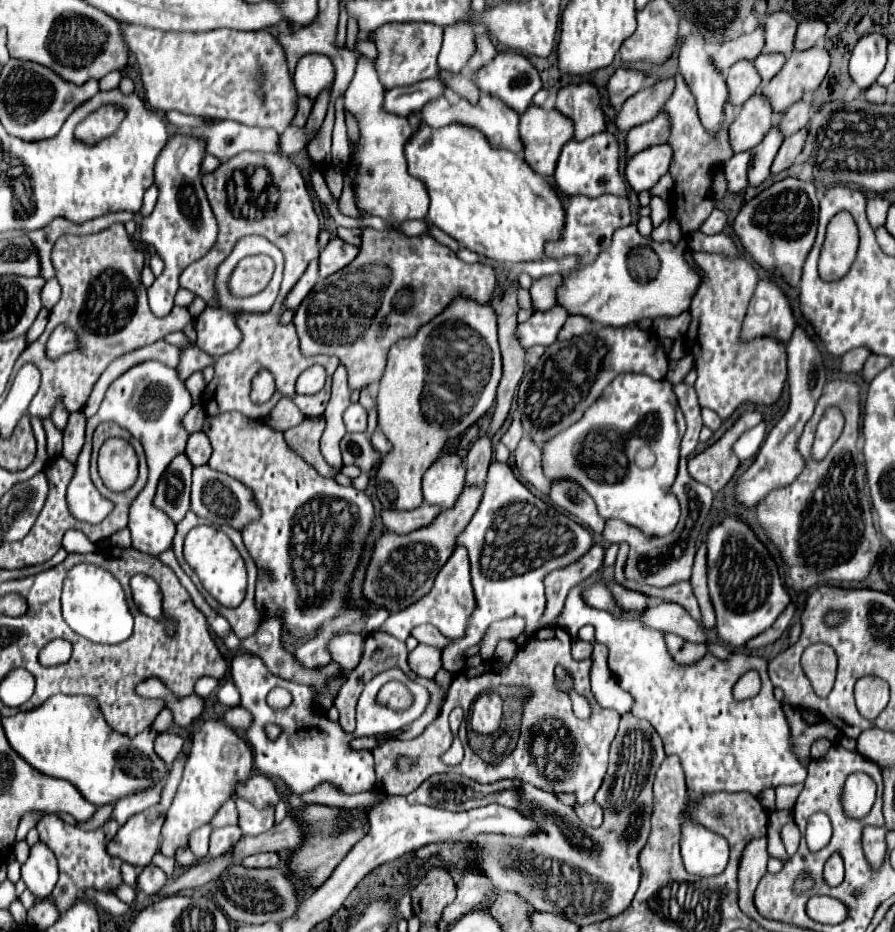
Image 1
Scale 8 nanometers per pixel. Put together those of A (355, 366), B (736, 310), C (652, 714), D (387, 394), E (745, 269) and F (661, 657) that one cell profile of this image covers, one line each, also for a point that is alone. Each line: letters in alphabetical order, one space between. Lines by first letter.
A
B E
C F
D

